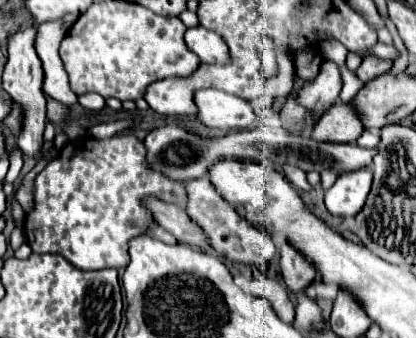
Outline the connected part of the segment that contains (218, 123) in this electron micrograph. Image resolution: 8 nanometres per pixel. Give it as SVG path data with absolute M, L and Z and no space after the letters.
M220 89L196 91L194 99L198 105L198 119L208 127L224 131L252 129L258 121L258 111L250 101Z

